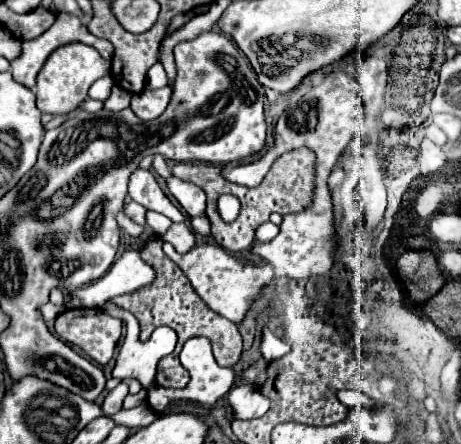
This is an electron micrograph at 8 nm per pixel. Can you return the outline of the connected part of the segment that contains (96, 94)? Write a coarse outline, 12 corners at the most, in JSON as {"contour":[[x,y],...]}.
{"contour":[[110,75],[90,87],[92,99],[106,101],[110,97],[114,79]]}

